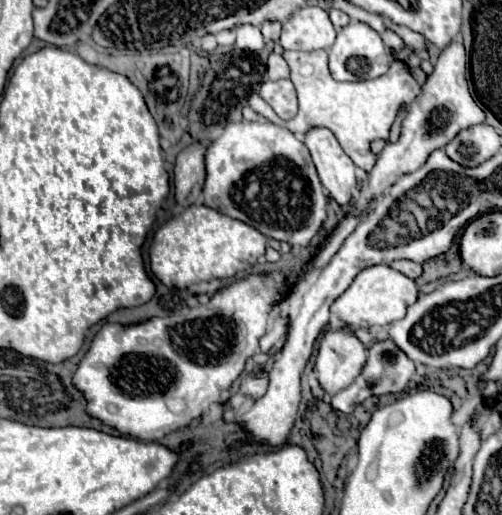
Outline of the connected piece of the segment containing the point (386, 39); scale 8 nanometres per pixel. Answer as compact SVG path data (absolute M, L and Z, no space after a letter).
M383 31L383 33L381 33L381 39L383 39L383 43L385 43L389 49L395 49L395 51L403 49L403 41L401 41L401 37L399 37L395 31Z

